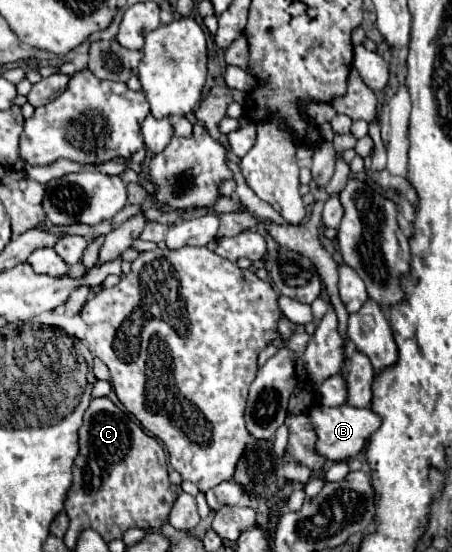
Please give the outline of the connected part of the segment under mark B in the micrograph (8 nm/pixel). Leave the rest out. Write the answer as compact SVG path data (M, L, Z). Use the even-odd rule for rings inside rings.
M313 405L309 409L309 419L313 423L313 431L317 433L315 451L331 461L347 461L355 457L367 443L369 435L379 429L381 419L371 409L357 409L349 405L341 407L325 407L325 405Z

